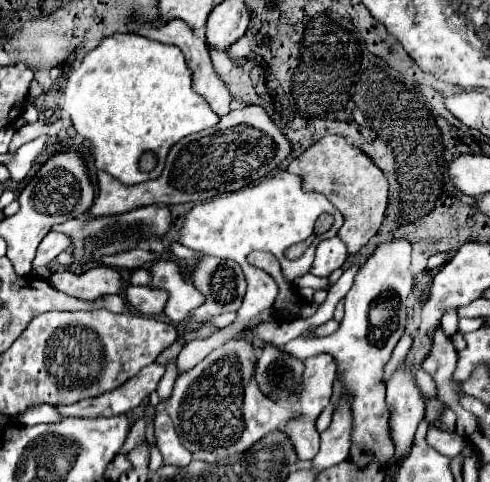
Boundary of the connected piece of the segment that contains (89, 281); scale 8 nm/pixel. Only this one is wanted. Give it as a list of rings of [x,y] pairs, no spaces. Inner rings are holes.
[[[95,266],[83,274],[71,270],[59,270],[49,276],[50,284],[67,296],[95,302],[107,294],[121,294],[125,280],[111,266]]]

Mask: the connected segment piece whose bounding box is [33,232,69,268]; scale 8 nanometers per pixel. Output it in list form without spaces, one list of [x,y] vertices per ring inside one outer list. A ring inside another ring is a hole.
[[[49,232],[39,248],[37,248],[37,256],[33,260],[33,268],[41,268],[47,266],[51,260],[55,260],[65,248],[69,246],[69,238],[65,238],[65,234],[57,234],[57,232]]]

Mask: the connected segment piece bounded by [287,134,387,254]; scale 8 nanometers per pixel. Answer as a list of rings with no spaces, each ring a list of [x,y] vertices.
[[[331,134],[321,138],[301,156],[293,158],[287,170],[301,176],[307,192],[327,196],[327,200],[343,214],[345,224],[339,230],[339,238],[347,244],[349,254],[355,254],[371,236],[377,234],[387,206],[387,176],[361,148],[349,144],[343,136]]]

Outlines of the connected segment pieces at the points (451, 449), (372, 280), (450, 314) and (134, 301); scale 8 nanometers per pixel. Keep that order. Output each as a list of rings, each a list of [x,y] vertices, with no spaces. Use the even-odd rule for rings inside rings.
[[[431,427],[427,432],[426,442],[439,453],[453,458],[460,454],[464,438],[461,438],[456,432],[449,434],[448,432]]]
[[[387,240],[375,248],[375,252],[367,258],[367,262],[359,268],[355,282],[351,290],[345,296],[345,318],[341,322],[341,328],[327,336],[327,338],[295,338],[281,346],[281,350],[293,354],[295,358],[309,358],[321,352],[327,352],[335,356],[339,370],[337,376],[345,380],[347,390],[353,394],[353,444],[349,452],[349,460],[355,466],[365,466],[369,462],[383,462],[393,456],[393,442],[389,434],[389,412],[385,406],[385,384],[383,384],[383,366],[389,360],[395,344],[399,342],[403,328],[405,328],[405,312],[399,310],[399,328],[383,342],[375,344],[371,342],[371,324],[369,324],[369,310],[371,302],[381,292],[395,292],[401,298],[401,304],[405,304],[407,296],[413,290],[413,272],[411,272],[411,242],[401,240]]]
[[[451,308],[451,310],[445,310],[443,318],[441,318],[441,326],[445,330],[447,336],[453,336],[457,334],[457,326],[459,326],[459,316],[457,316],[457,310]]]
[[[127,286],[123,296],[137,312],[149,316],[161,316],[169,298],[167,290],[151,288],[151,286]]]

